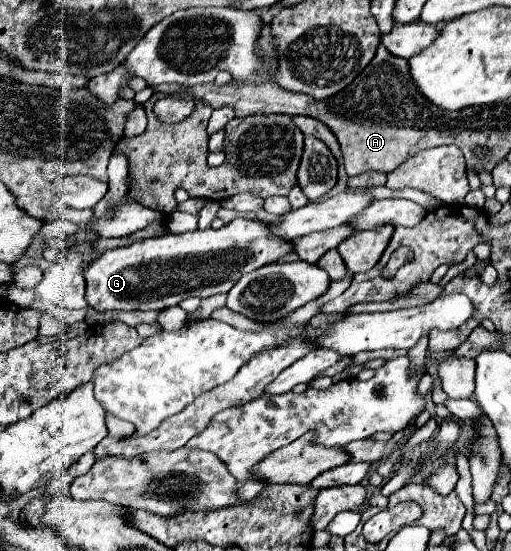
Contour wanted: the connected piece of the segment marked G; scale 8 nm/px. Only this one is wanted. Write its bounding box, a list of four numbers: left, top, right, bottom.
[84,218,292,310]

